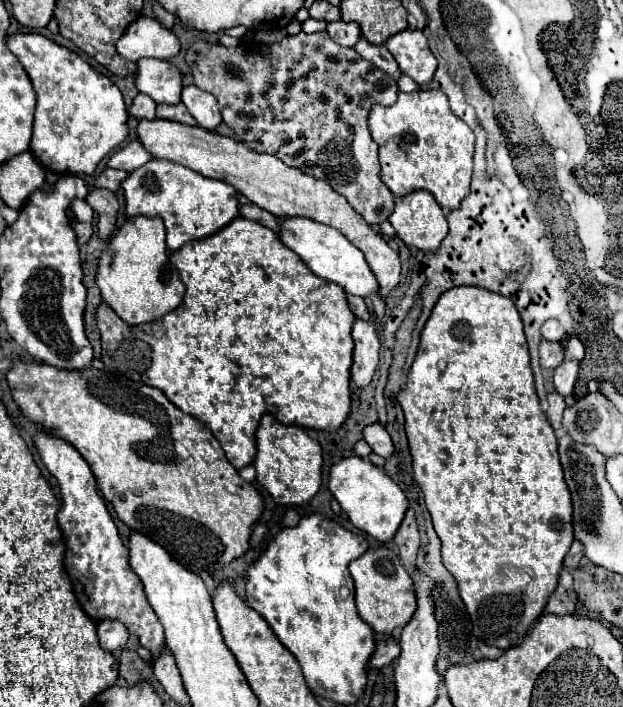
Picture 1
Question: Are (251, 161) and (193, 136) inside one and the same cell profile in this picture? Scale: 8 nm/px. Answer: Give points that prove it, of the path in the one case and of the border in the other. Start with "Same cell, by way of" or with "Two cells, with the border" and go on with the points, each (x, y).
Same cell, by way of (218, 158)

